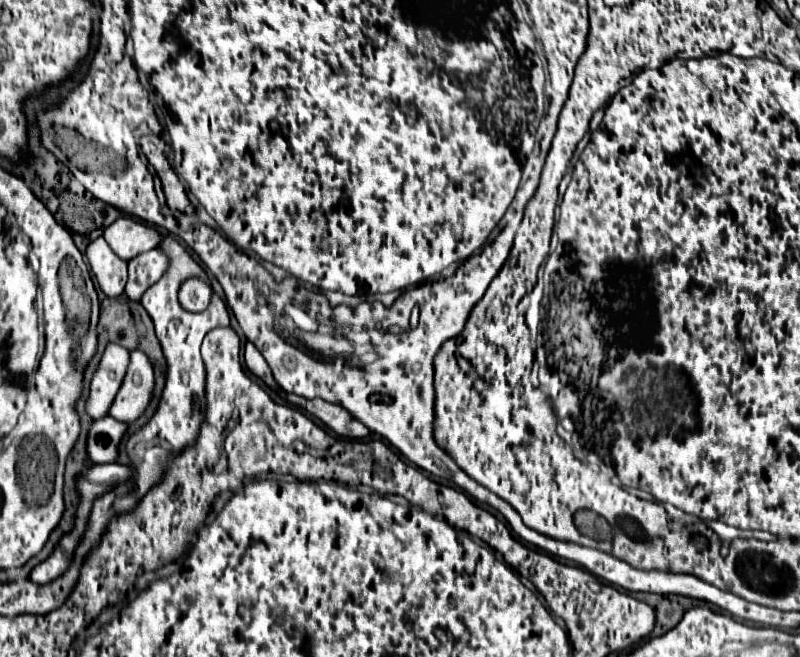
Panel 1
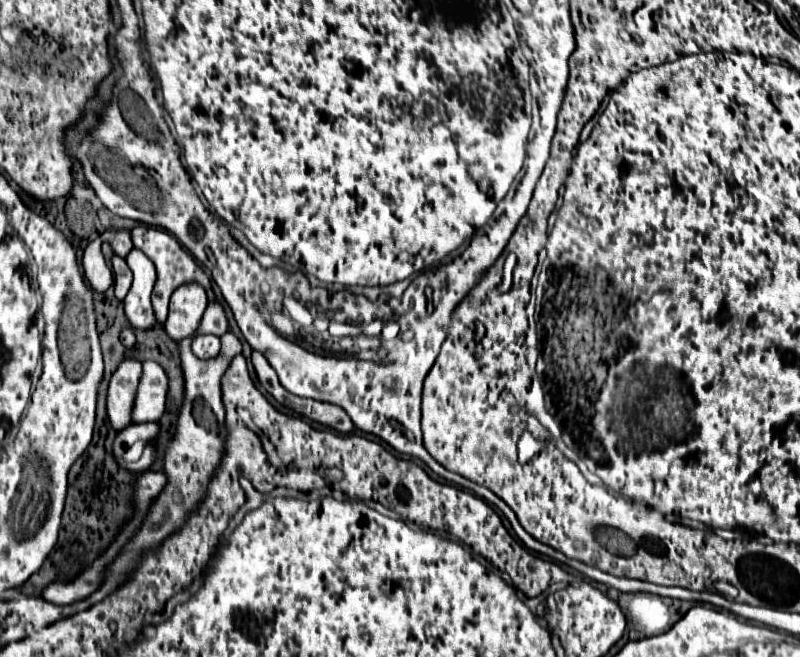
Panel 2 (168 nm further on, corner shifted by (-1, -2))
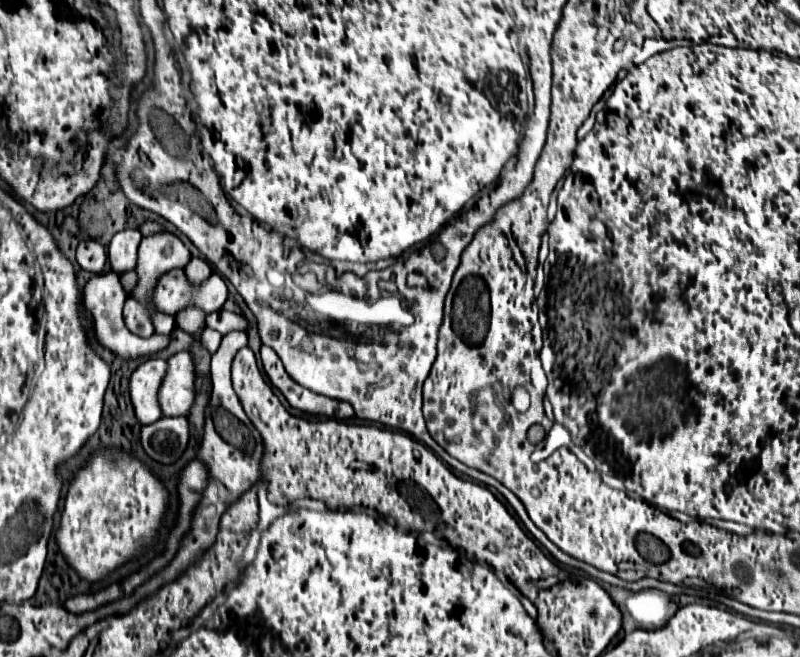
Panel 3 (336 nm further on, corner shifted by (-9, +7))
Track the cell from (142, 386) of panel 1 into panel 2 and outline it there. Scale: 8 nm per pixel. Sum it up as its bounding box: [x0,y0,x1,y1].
[132,363,168,423]

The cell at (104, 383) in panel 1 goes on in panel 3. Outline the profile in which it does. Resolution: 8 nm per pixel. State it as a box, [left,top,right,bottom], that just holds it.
[130,358,166,424]

